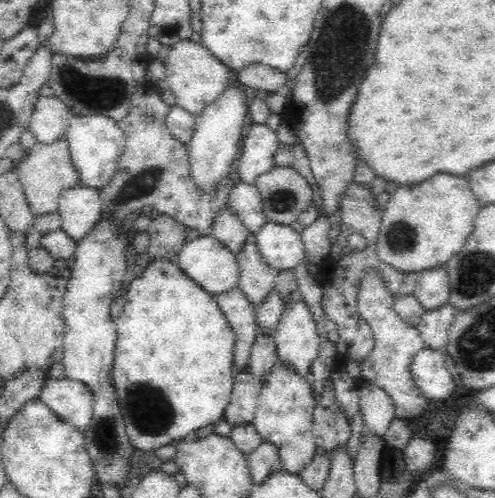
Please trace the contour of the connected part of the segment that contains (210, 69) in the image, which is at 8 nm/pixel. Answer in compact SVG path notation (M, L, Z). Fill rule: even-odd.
M183 38L175 42L168 52L165 63L165 82L169 84L171 92L169 99L176 105L185 108L194 115L202 113L206 106L217 102L230 87L230 69L212 57L200 43Z

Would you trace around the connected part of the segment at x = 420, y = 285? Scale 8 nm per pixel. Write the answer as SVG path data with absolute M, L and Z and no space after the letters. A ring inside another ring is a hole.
M445 267L429 269L418 273L414 288L414 299L420 304L423 312L434 312L448 303L448 276Z

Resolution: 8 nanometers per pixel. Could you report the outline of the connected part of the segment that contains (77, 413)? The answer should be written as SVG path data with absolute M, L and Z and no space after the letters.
M49 378L38 396L38 401L58 418L71 422L82 430L88 422L90 393L75 380Z

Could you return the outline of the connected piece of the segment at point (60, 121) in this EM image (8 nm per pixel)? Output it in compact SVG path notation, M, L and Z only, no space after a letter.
M38 95L27 128L34 134L35 144L48 146L63 138L72 118L61 100Z

